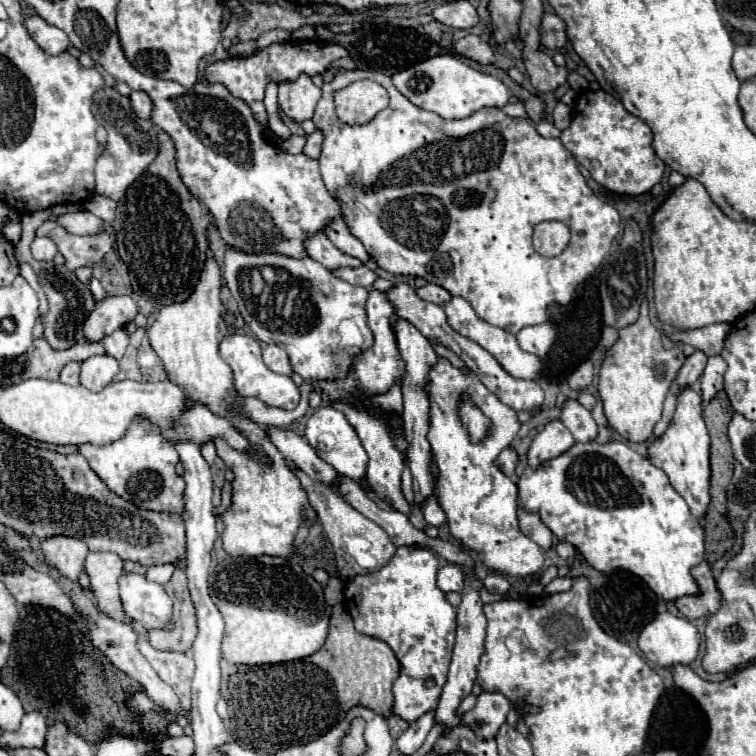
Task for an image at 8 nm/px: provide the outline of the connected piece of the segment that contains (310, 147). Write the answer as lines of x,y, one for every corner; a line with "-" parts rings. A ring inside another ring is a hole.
314,131
312,135
308,135
308,137
314,137
314,139
308,139
306,141
306,147
304,147
304,153
308,155
308,157
314,157
314,159
318,159
320,157
320,145
322,145
322,141
324,141
324,135
322,135
322,131

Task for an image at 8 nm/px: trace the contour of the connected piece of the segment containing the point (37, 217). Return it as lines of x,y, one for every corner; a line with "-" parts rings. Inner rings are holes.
44,209
44,211
28,213
28,215
22,217
24,233
22,233
20,243
14,247
14,255
16,255
18,263
28,263
36,271
36,275
40,279
40,285
42,285
42,289
46,293
46,299
50,303
50,311
44,317
44,337
46,337
46,341
54,349
70,349
74,343
78,343
78,341
84,339
82,327
84,327
84,321
88,319
90,311
94,311
94,297
92,297
88,285
84,285
82,281
78,281
78,277
72,271
68,271
64,265
56,265
52,261
36,261
34,257
30,257
30,253
28,253
30,241
32,241
30,235
36,231
38,223
42,225
44,219
48,219
48,211
50,209

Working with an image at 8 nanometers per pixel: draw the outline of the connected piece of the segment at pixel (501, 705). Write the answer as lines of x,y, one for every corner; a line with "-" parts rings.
480,693
476,705
462,715
462,723
478,735
478,739
494,739
506,715
510,711
510,701
500,693

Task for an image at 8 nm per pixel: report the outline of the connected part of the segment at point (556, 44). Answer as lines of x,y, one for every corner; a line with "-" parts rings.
544,15
542,17
542,45
548,49
562,49
566,43
566,25
558,15

